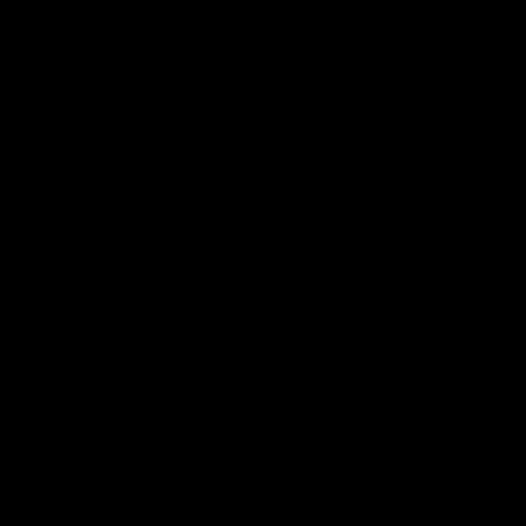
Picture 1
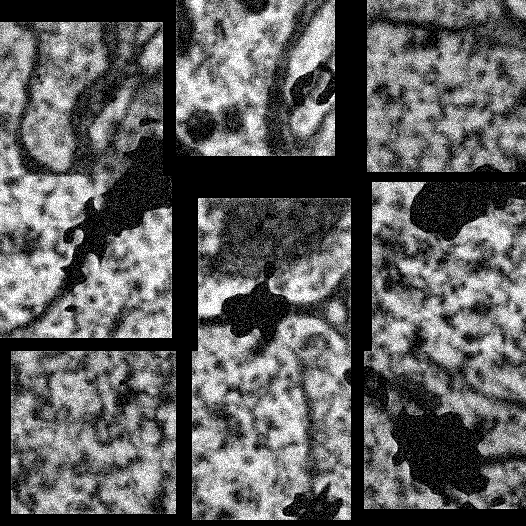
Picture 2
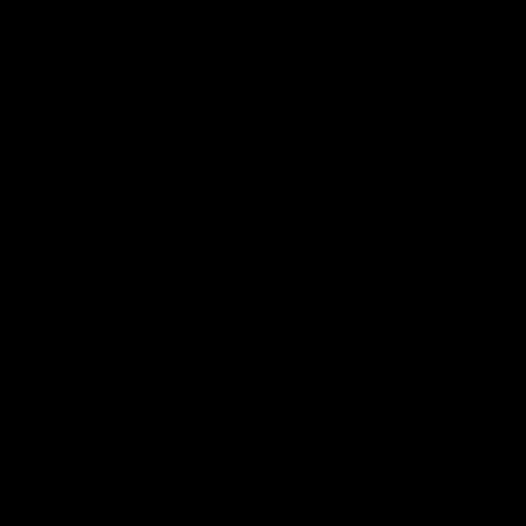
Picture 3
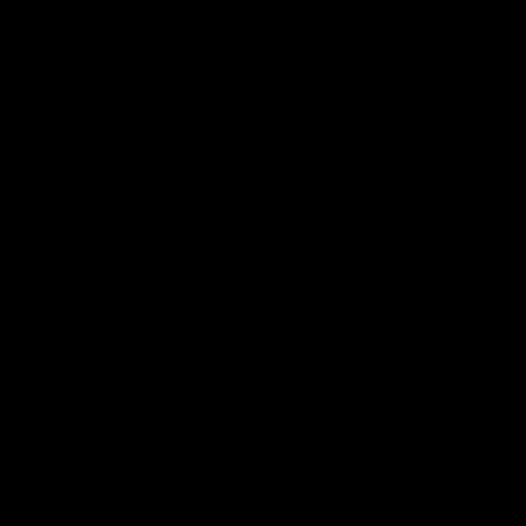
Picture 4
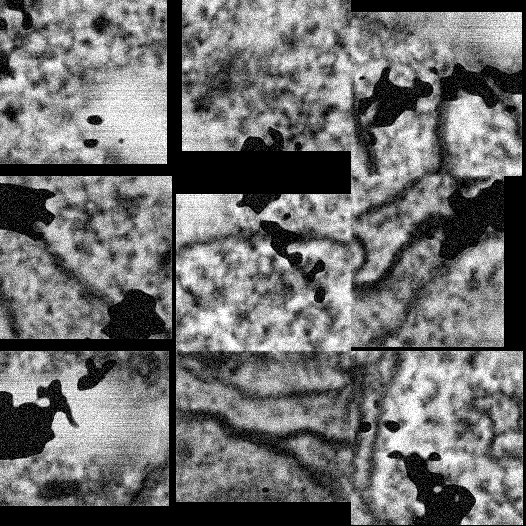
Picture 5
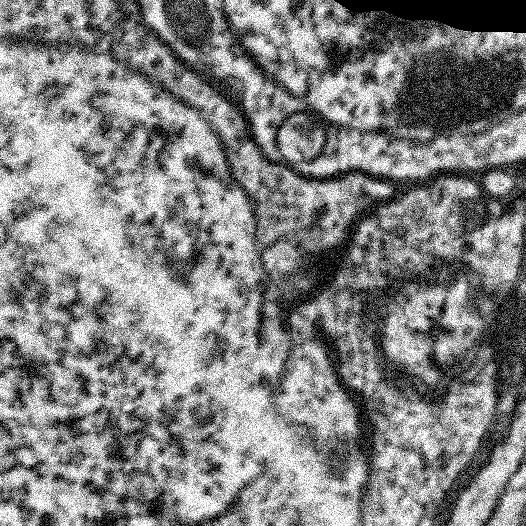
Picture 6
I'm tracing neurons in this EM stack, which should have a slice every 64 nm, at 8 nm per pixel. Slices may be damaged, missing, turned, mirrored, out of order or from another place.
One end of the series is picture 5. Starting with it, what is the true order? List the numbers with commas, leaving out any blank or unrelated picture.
5, 6, 2

